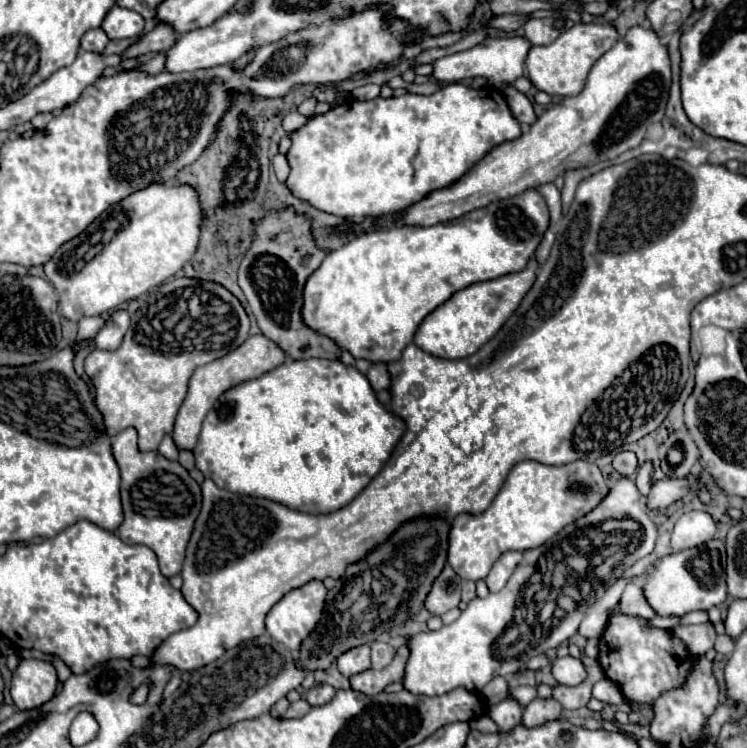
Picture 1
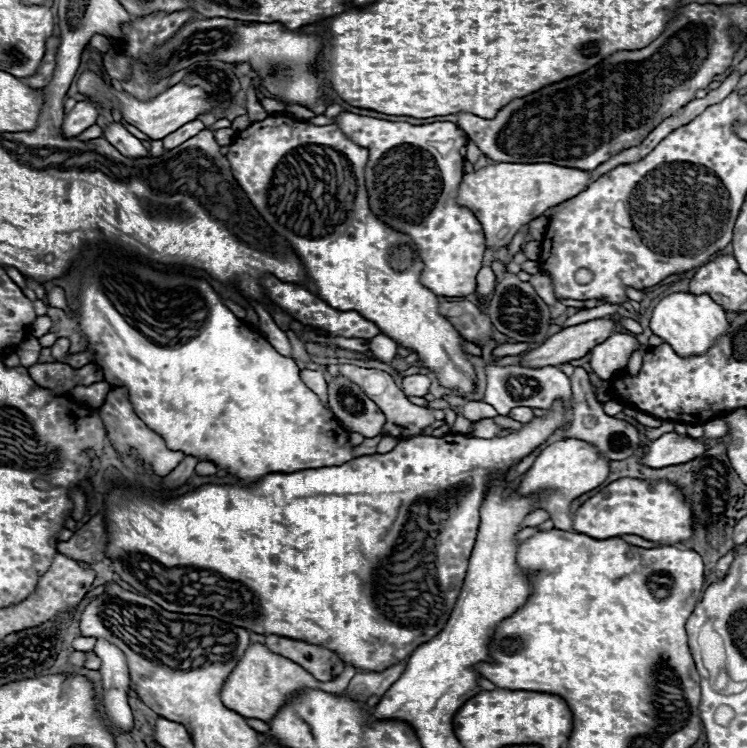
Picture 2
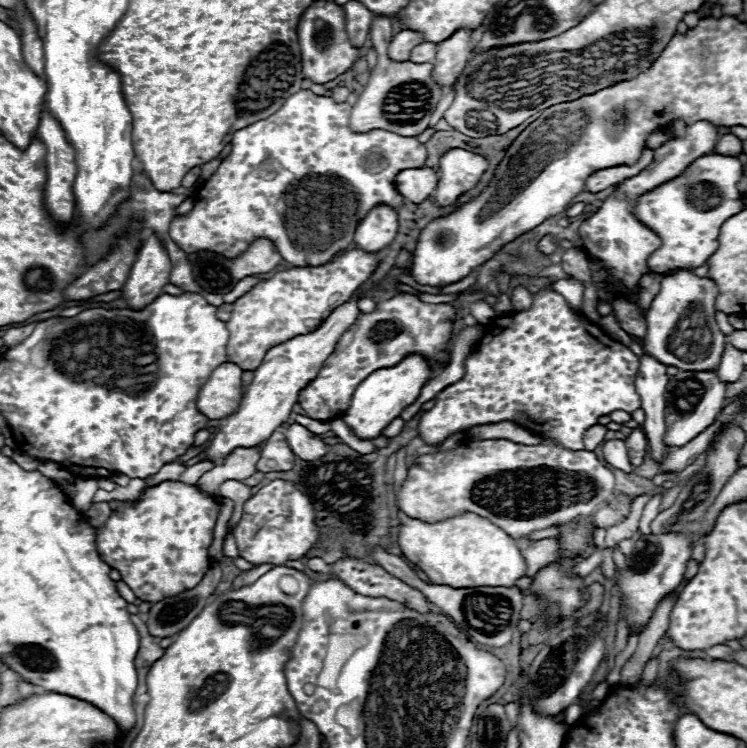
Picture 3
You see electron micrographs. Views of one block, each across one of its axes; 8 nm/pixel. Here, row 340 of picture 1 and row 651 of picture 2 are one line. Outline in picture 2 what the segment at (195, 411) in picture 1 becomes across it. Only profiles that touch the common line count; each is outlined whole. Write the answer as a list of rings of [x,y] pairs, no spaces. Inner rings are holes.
[[[254,642],[254,644],[250,644],[246,648],[244,656],[238,660],[234,670],[226,678],[226,682],[224,682],[222,690],[220,690],[220,698],[230,710],[238,712],[240,716],[258,718],[258,720],[268,722],[278,712],[278,708],[282,708],[282,704],[292,696],[292,692],[298,692],[302,686],[304,688],[322,688],[322,690],[332,692],[332,694],[342,694],[354,674],[356,674],[356,668],[346,664],[344,672],[336,680],[318,682],[300,664],[296,664],[296,662],[284,658],[284,656],[274,654],[272,650],[266,648],[266,644]]]

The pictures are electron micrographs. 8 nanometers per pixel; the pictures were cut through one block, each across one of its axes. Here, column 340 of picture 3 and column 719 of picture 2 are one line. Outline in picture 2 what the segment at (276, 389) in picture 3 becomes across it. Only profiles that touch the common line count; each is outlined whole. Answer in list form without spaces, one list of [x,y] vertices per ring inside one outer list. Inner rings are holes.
[[[672,292],[658,300],[652,310],[650,328],[654,334],[664,338],[680,356],[692,356],[706,352],[718,336],[728,328],[728,318],[722,306],[718,306],[708,294],[690,294],[690,292]]]

